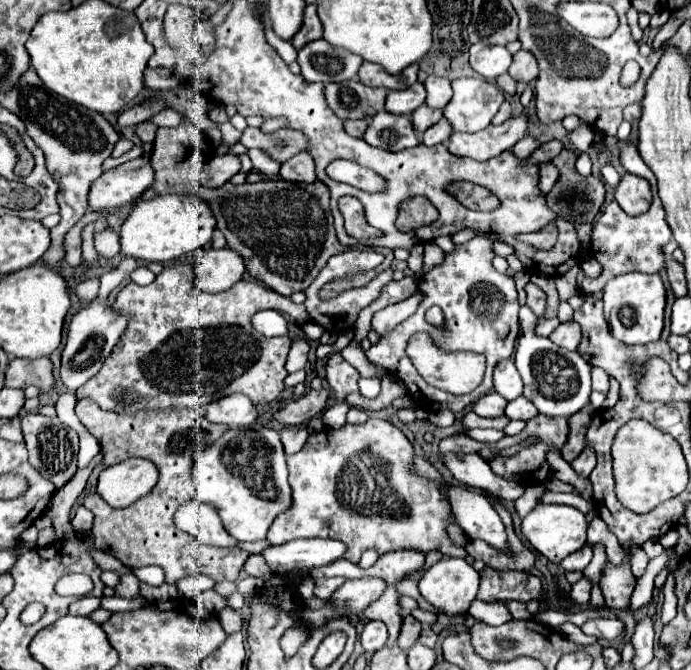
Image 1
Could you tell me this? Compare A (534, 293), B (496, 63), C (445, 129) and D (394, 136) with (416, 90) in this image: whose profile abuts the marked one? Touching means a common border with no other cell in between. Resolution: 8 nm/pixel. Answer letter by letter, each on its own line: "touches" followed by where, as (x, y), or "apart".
A: apart
B: apart
C: apart
D: touches (396, 113)

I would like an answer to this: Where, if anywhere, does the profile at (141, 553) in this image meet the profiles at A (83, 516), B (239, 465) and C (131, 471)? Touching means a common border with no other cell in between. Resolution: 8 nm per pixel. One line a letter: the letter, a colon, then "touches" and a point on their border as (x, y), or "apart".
A: touches (92, 514)
B: touches (193, 460)
C: touches (141, 496)

